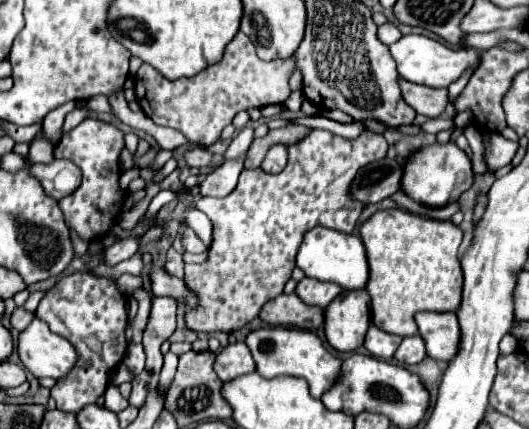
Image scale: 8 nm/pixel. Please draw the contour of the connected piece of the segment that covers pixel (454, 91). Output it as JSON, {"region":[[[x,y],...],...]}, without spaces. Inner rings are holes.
{"region":[[[470,68],[466,70],[466,72],[464,72],[464,74],[462,74],[462,76],[456,82],[452,83],[448,87],[448,92],[449,92],[448,95],[450,102],[455,100],[460,95],[460,93],[465,88],[466,84],[468,83],[468,80],[470,79],[473,73],[474,69]]]}

